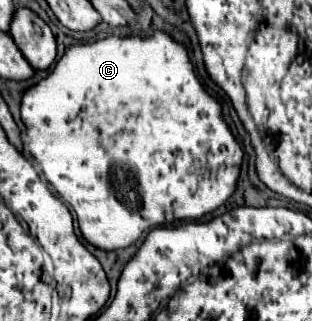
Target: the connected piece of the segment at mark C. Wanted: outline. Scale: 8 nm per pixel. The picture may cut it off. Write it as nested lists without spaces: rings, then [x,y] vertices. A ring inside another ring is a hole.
[[[152,30],[150,34],[138,32],[138,34],[128,34],[128,36],[108,36],[106,40],[68,46],[48,76],[24,90],[22,102],[20,102],[20,118],[26,126],[28,148],[40,166],[41,179],[45,180],[51,189],[62,198],[64,204],[68,204],[76,212],[78,226],[80,226],[84,240],[88,240],[92,246],[100,250],[124,250],[132,246],[146,230],[160,228],[176,220],[202,218],[204,214],[214,212],[220,206],[224,206],[238,190],[244,150],[234,138],[230,126],[226,124],[222,116],[222,104],[214,96],[210,96],[206,88],[202,86],[202,82],[198,80],[192,60],[188,56],[188,48],[182,42],[176,42],[164,30]]]

